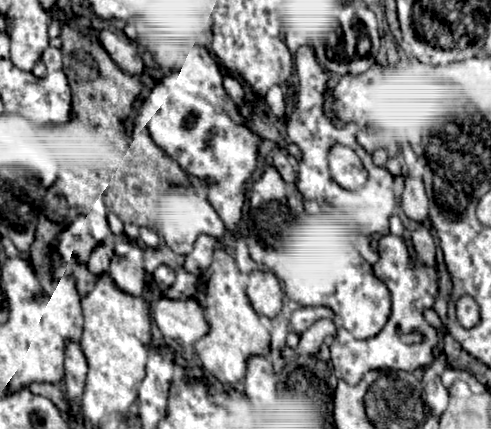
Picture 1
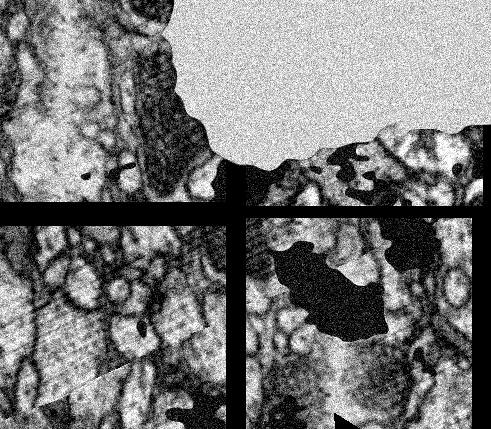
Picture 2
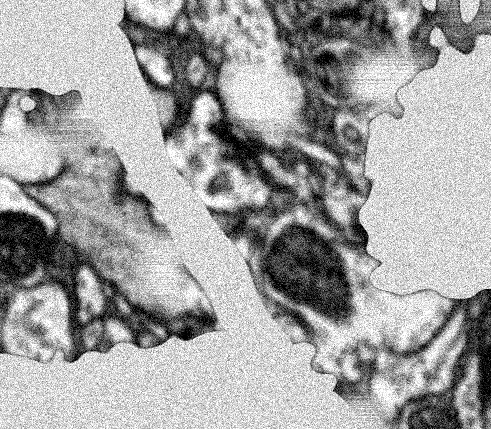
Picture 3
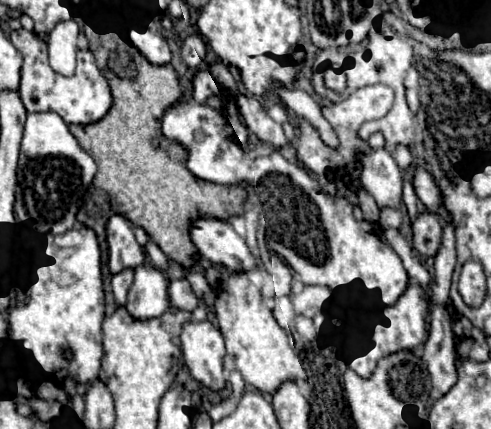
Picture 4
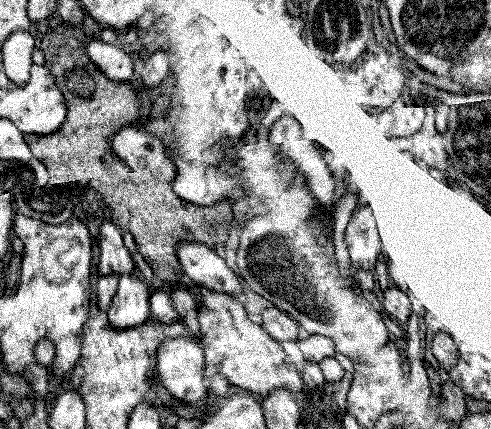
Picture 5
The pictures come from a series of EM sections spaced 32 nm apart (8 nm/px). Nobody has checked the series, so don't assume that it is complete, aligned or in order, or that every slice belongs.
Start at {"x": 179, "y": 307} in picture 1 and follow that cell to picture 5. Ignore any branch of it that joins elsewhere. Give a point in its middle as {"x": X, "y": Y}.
{"x": 179, "y": 359}

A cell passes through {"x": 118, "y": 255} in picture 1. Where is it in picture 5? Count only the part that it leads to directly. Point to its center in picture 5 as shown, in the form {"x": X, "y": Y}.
{"x": 130, "y": 305}

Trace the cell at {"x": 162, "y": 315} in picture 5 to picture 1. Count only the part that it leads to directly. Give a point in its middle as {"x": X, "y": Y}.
{"x": 165, "y": 278}

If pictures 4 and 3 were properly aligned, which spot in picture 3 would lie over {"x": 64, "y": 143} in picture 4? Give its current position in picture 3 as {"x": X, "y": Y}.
{"x": 23, "y": 204}

